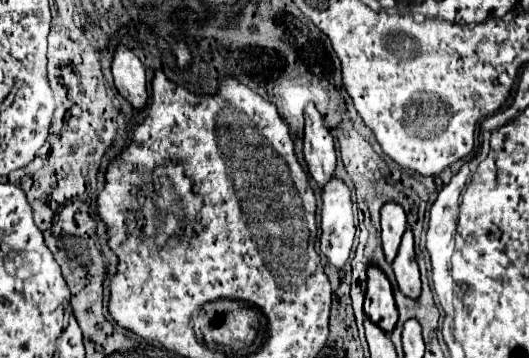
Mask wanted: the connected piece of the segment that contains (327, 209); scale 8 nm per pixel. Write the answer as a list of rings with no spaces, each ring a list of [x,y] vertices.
[[[332,176],[330,184],[324,184],[322,188],[320,250],[336,268],[342,268],[346,264],[354,232],[356,228],[350,188],[338,176]]]

